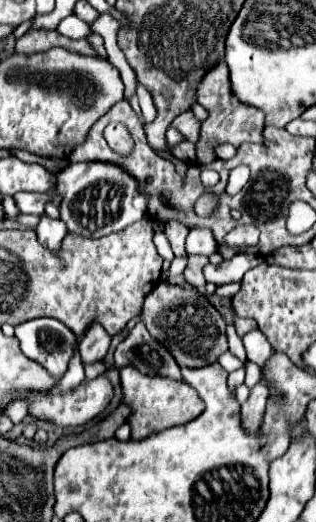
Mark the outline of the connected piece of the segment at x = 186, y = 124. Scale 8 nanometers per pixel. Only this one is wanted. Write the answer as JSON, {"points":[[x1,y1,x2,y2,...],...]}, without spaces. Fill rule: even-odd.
{"points":[[184,112,184,114,180,114,178,118,174,118,172,126,182,132,184,140,188,140,188,142,192,142,192,144,198,142,198,128,200,128,200,122,198,122,190,112]]}

